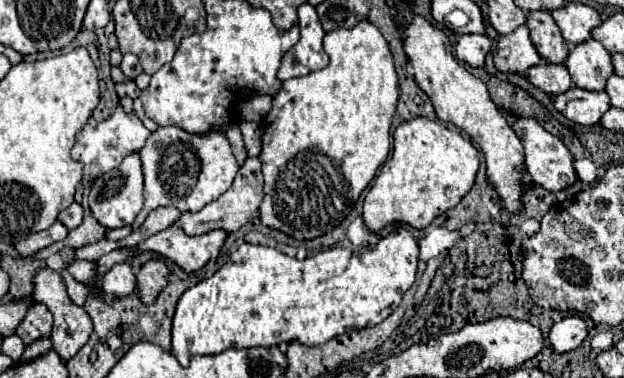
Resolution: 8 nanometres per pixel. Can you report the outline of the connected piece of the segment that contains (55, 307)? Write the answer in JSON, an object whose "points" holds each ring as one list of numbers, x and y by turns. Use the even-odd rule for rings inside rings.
{"points":[[37,270,37,274,31,278,31,284,33,284,31,298,35,298,35,302,49,304,49,310,55,316,55,326,53,326,53,334,51,334,53,350,59,354,59,358,63,362,67,362,71,356,75,356,87,344,87,340,89,340,89,336,93,332,93,322,89,318,89,314,85,312,85,308,75,306,69,300,67,288,65,288,65,284,63,284,63,280,61,280,61,276,57,272,53,272,53,270]]}

